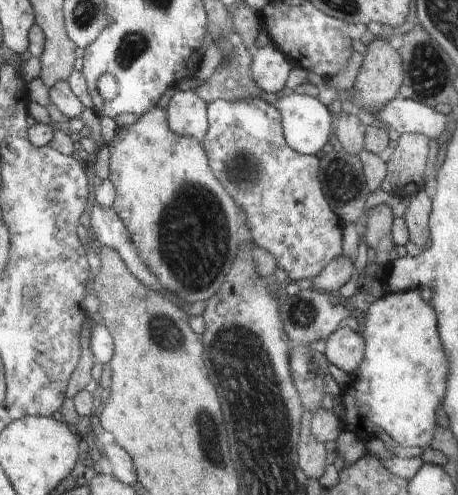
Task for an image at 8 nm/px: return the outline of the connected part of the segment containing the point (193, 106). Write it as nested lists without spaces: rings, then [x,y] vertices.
[[[195,89],[175,92],[167,101],[169,129],[181,137],[193,137],[203,143],[208,130],[207,104]]]

